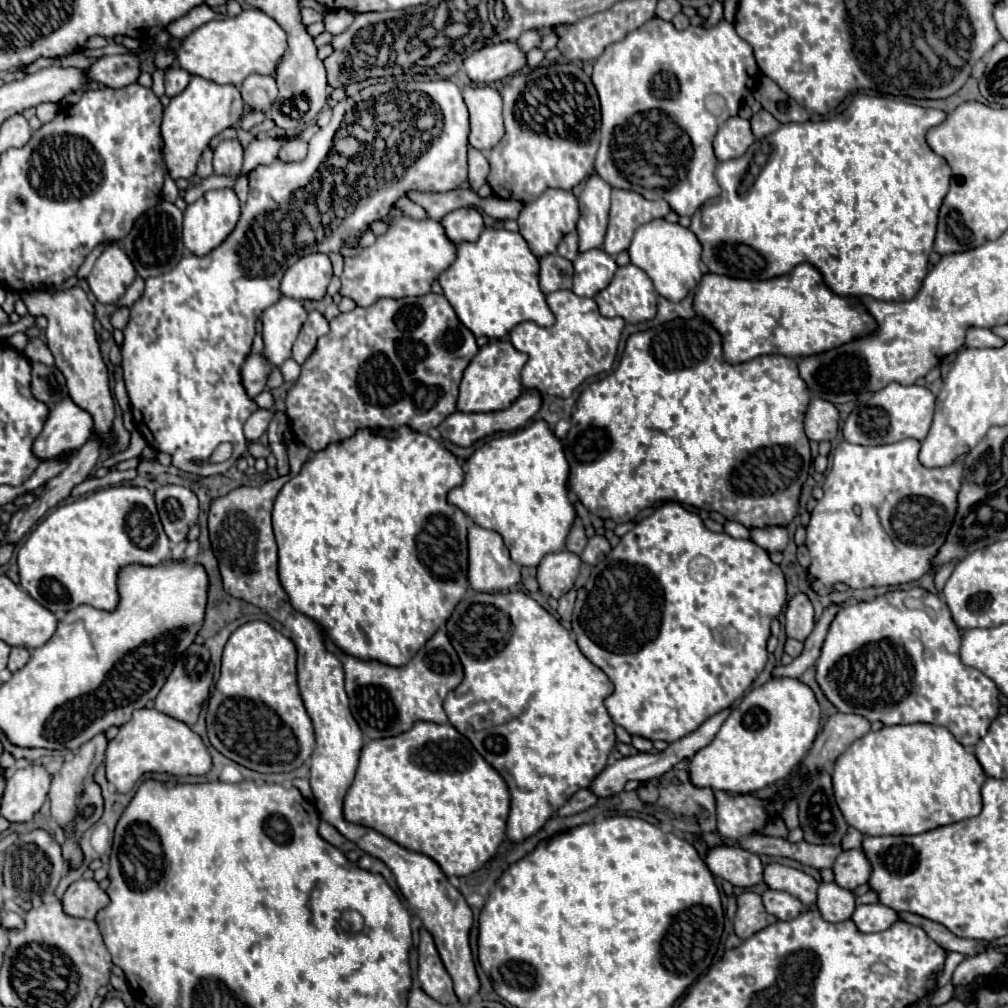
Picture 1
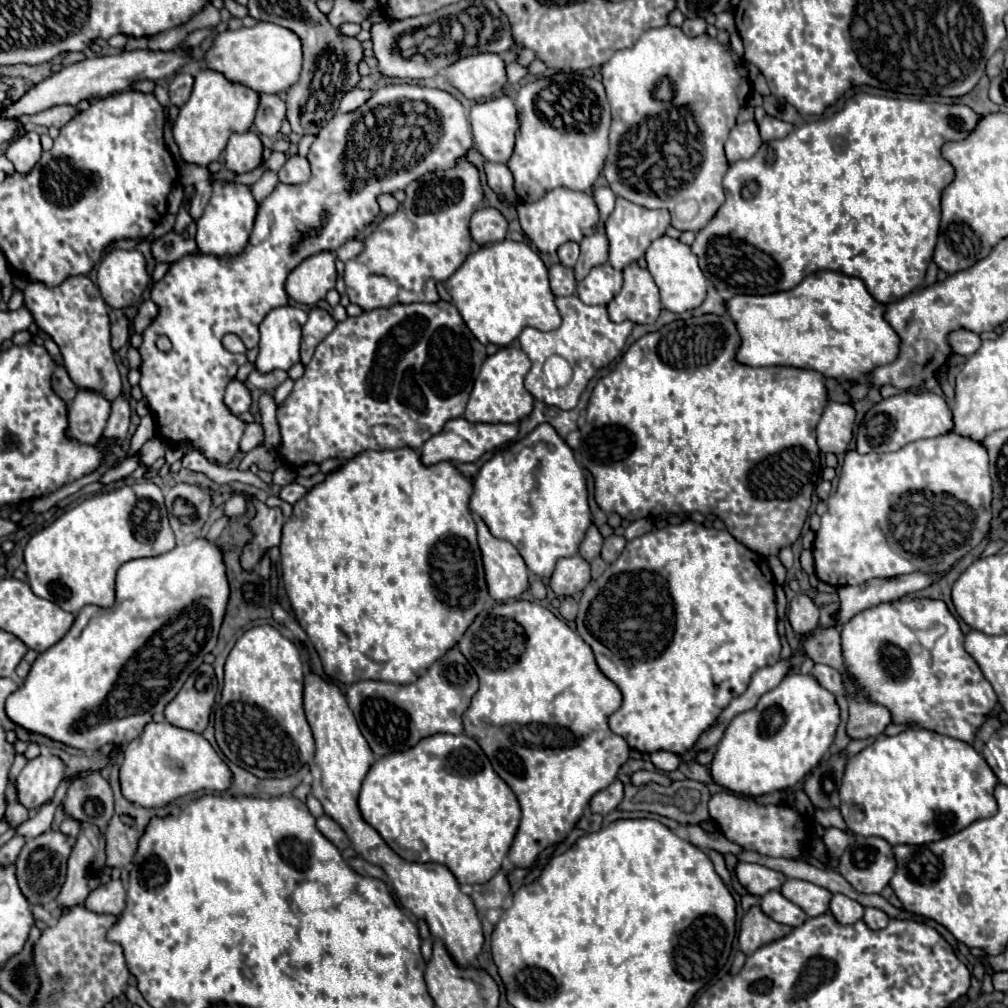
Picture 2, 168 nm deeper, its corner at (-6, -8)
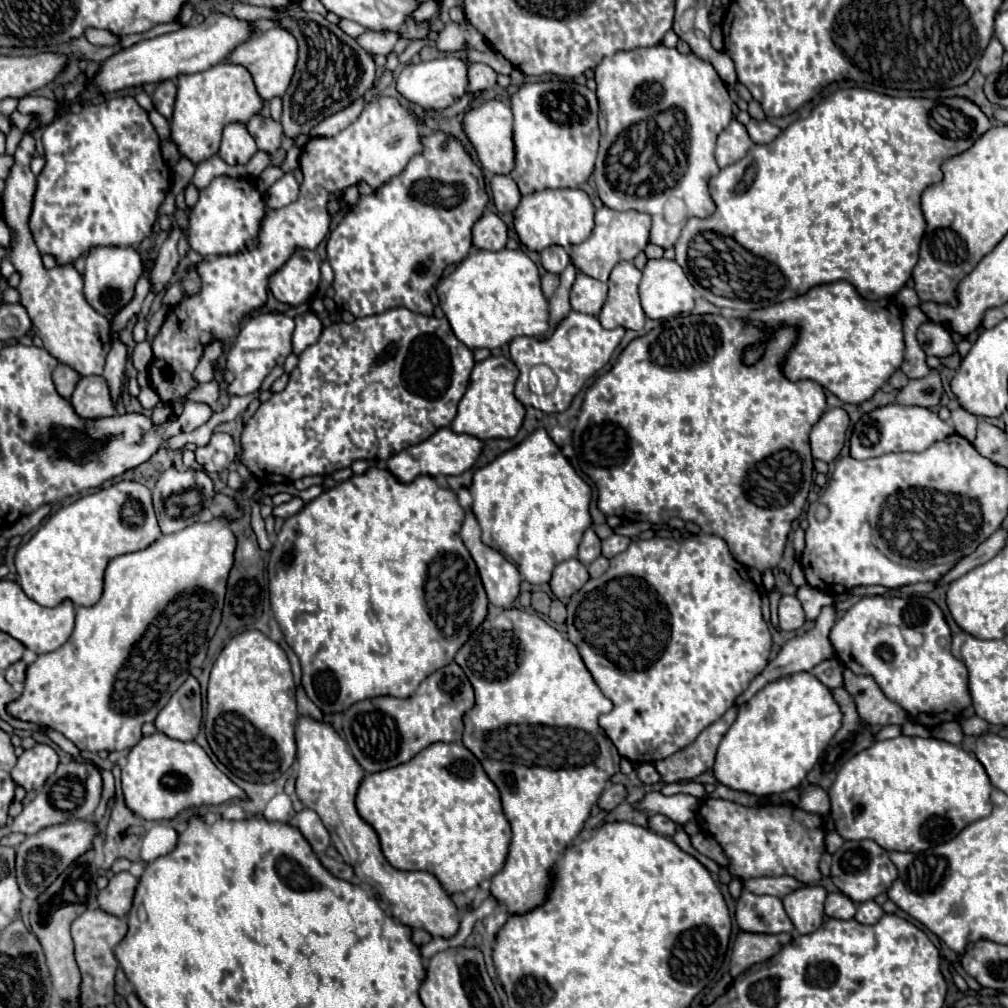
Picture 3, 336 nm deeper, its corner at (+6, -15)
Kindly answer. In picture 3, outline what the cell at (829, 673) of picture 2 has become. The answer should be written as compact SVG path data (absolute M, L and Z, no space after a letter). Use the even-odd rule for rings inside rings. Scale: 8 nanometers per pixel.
M836 688L836 690L834 690L834 698L836 698L836 702L840 704L840 708L842 708L842 712L844 712L842 728L836 732L836 736L834 736L832 742L828 744L826 752L824 752L822 758L818 760L818 764L810 770L810 774L806 776L806 780L800 784L800 790L804 790L804 784L806 784L806 782L816 782L816 784L820 784L822 788L830 788L832 782L834 782L834 778L836 778L836 772L842 768L842 764L848 762L848 760L850 760L852 756L856 756L858 752L862 752L864 748L870 748L870 746L876 742L874 732L872 732L872 726L866 724L866 722L860 718L860 714L858 714L858 710L856 710L856 704L854 704L854 700L852 700L852 694L850 694L848 690L844 690L844 688Z

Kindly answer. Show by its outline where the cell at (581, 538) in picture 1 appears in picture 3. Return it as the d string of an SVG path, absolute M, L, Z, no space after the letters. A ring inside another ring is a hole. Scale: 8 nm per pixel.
M588 528L584 532L584 538L582 538L582 544L580 544L580 550L578 550L578 560L588 566L598 556L600 556L600 538L596 536L596 532L592 528Z

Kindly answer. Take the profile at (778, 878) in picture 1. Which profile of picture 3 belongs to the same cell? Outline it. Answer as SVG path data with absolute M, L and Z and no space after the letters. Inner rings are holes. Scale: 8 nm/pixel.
M804 886L782 898L784 908L798 934L814 932L824 922L826 894L828 892L822 886Z

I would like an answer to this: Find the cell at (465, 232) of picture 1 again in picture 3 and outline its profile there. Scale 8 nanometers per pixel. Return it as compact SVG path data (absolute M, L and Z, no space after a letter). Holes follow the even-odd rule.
M484 212L484 216L474 224L472 230L474 246L484 250L502 250L508 240L508 228L494 212Z

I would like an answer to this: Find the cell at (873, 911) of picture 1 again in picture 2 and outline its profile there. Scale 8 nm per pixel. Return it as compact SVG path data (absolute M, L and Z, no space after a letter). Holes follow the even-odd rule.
M868 907L868 909L864 911L864 923L866 923L870 929L878 931L878 929L884 929L884 927L888 925L888 915L886 915L884 911L880 911L880 909Z

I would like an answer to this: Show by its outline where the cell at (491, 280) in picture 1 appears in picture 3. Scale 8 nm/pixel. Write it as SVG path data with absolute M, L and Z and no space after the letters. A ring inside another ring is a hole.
M474 250L436 286L436 294L456 338L470 350L494 350L516 336L548 332L548 300L540 290L538 268L522 250Z

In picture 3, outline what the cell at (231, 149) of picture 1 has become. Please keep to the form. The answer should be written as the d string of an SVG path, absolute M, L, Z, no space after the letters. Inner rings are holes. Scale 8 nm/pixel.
M232 122L224 128L222 144L220 144L220 158L228 164L246 164L258 152L256 142L252 140L246 124Z

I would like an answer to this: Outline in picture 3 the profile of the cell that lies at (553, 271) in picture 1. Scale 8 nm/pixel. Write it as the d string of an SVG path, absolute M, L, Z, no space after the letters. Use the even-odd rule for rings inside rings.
M550 272L544 274L542 276L542 292L544 292L544 296L550 298L554 294L554 290L558 288L558 284L560 284L560 280L558 280L556 274L550 274Z

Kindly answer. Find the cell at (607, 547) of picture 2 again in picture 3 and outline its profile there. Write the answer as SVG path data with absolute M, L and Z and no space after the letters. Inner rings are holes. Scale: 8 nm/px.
M614 534L614 536L606 538L606 540L602 540L602 556L612 558L612 556L616 556L616 554L624 552L624 550L628 548L628 544L630 544L630 542L632 542L632 540L630 540L628 536Z

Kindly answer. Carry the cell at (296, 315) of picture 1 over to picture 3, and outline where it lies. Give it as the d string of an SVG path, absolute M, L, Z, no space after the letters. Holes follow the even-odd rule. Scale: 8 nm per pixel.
M270 312L254 314L242 322L232 348L226 352L226 368L234 374L234 380L228 384L230 396L246 396L256 392L270 370L278 364L284 364L286 356L292 352L292 328L292 318Z

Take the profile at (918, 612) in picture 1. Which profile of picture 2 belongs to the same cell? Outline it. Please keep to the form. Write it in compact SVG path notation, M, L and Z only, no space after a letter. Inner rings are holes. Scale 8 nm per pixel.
M898 599L880 603L842 625L840 639L844 665L852 669L852 677L844 677L848 687L864 689L872 701L884 705L892 713L894 725L922 727L974 745L976 733L990 717L998 697L976 661L966 653L960 625L944 601ZM934 623L944 625L946 635L932 649L924 649L914 637L914 629L932 627Z

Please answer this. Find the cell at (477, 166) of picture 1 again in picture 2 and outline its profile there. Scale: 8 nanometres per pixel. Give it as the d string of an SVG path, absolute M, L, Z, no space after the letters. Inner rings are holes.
M484 161L484 173L486 173L486 181L488 187L496 193L504 193L506 197L514 197L514 181L512 181L512 173L508 171L508 167L504 163L492 163L492 161Z

